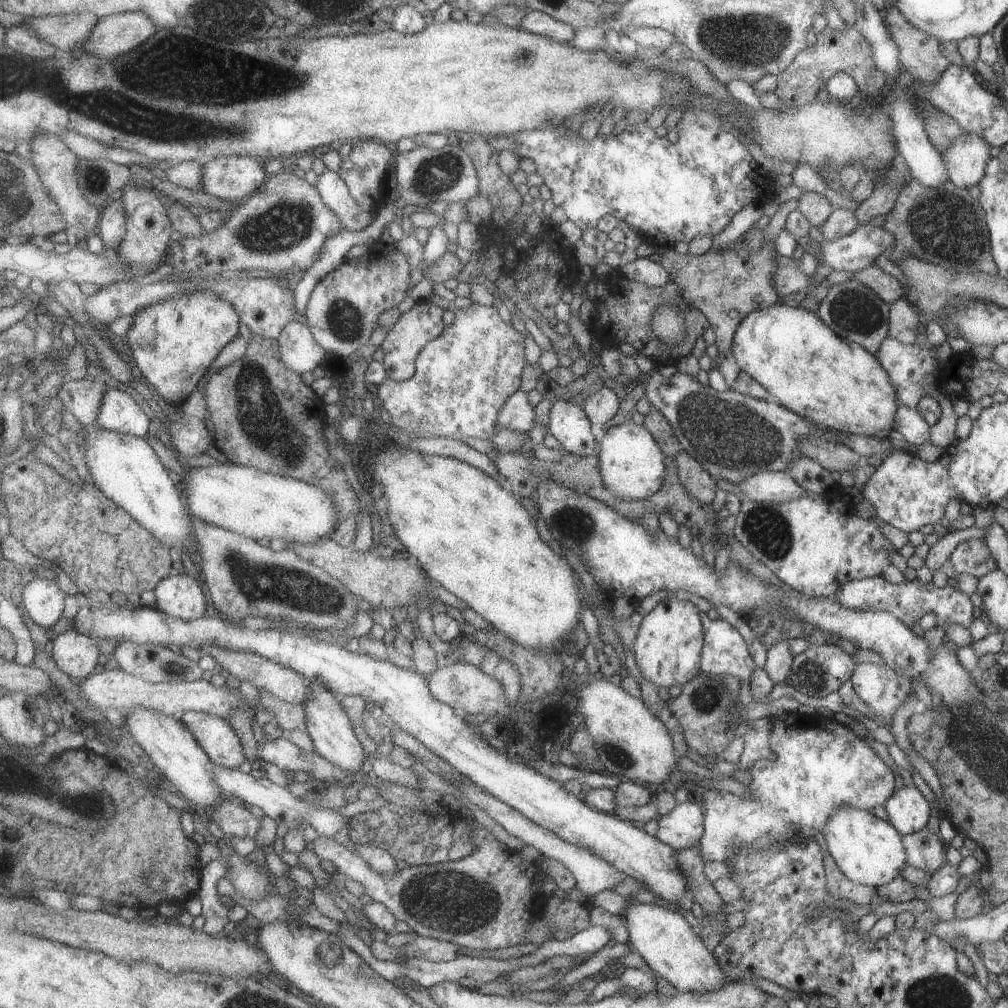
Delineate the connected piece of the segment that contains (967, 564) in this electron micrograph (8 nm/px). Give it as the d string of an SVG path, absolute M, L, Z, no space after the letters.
M981 538L962 541L949 559L957 574L965 573L979 579L997 568L989 548Z

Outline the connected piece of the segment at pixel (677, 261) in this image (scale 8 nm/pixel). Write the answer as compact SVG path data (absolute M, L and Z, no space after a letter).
M753 226L747 232L749 234L748 242L735 240L735 242L725 245L724 248L709 248L701 256L694 256L687 252L675 252L673 247L656 247L656 253L660 258L659 264L669 274L670 281L679 288L679 294L685 300L685 310L687 310L687 306L693 306L695 310L699 310L701 315L707 320L707 324L714 331L714 344L720 358L732 357L731 346L733 334L737 326L741 323L741 320L745 318L745 315L749 314L749 312L765 310L765 308L769 308L769 306L772 306L779 300L779 296L775 294L773 284L771 284L773 282L773 274L777 270L775 258L779 254L775 252L771 239L767 241L763 239L762 231L756 230Z

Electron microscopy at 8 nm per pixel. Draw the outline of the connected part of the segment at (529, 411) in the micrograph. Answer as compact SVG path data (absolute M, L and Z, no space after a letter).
M518 389L509 399L501 406L495 418L495 426L507 428L513 432L529 433L535 424L533 406L527 402L526 393Z

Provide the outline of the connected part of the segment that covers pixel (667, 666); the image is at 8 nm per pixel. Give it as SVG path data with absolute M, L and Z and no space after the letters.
M676 592L669 594L643 616L633 643L633 654L641 676L657 689L661 686L668 689L678 684L684 686L697 676L702 646L703 626L699 610L681 592Z

